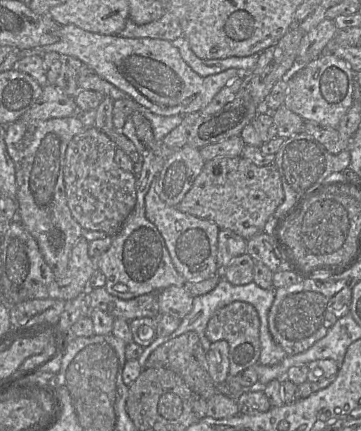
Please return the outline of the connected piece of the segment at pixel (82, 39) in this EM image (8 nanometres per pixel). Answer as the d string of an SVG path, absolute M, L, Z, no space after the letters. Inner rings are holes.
M76 25L61 26L60 39L52 44L20 50L19 57L58 52L87 64L95 74L105 79L141 106L161 116L186 115L201 111L215 95L231 81L244 78L251 70L227 69L218 74L202 77L182 59L171 41L153 38L124 38L83 30Z

